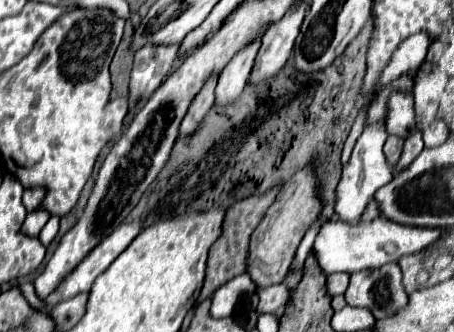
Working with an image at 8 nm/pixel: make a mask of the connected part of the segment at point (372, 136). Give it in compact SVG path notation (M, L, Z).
M367 125L363 129L363 135L357 139L355 147L353 147L353 155L351 159L343 165L343 175L341 181L335 189L335 207L333 213L337 215L337 219L345 221L345 223L359 223L361 215L365 213L371 195L377 191L379 183L389 183L393 179L393 169L385 159L383 153L383 143L387 139L387 133L383 129L383 125Z

